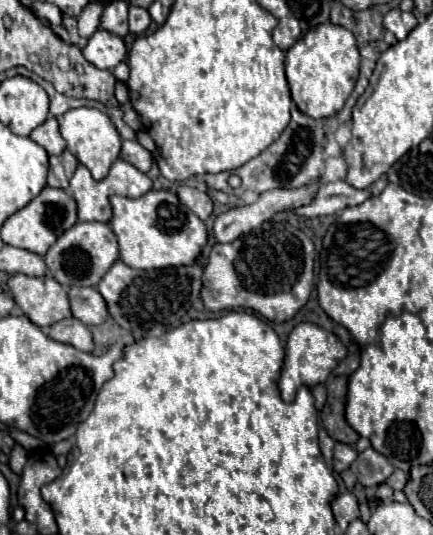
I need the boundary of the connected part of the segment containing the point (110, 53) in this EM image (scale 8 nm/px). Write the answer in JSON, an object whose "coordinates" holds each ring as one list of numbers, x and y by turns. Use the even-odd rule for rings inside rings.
{"coordinates":[[98,30,92,34,92,38,88,40,82,54,96,68,112,70,126,58,126,46,120,36]]}

